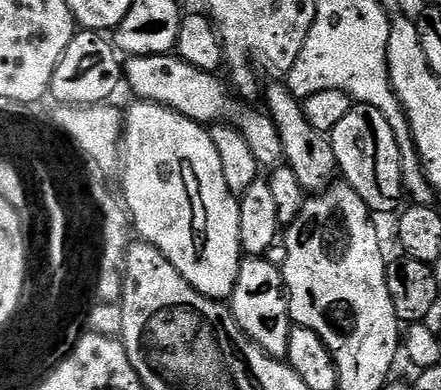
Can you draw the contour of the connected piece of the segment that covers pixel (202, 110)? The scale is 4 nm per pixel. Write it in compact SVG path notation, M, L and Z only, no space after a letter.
M177 54L136 55L127 58L124 63L124 83L135 91L139 100L147 103L159 103L192 121L203 125L214 125L230 111L232 91L218 80L212 71L196 69L188 61L179 59Z

